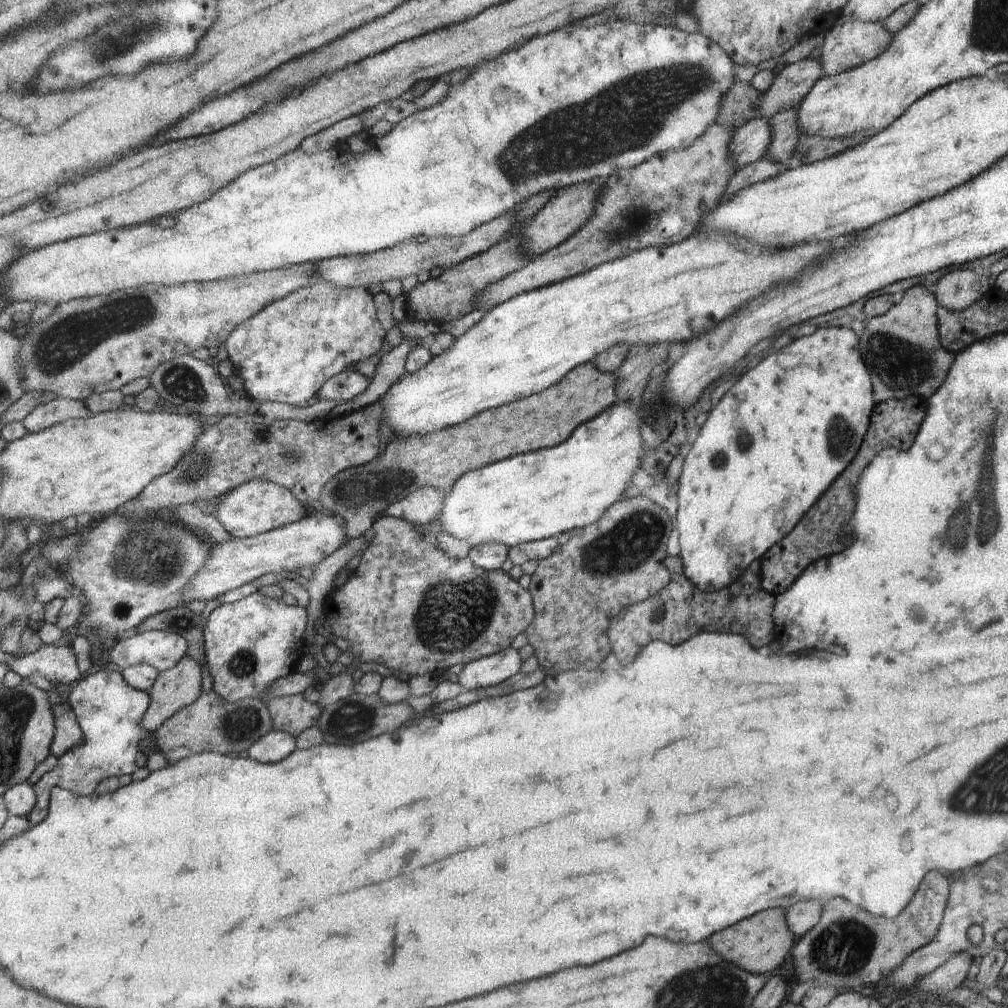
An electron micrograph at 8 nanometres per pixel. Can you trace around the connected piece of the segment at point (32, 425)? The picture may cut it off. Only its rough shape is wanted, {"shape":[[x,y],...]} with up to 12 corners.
{"shape":[[58,397],[26,420],[39,433],[70,419],[94,415],[83,401]]}

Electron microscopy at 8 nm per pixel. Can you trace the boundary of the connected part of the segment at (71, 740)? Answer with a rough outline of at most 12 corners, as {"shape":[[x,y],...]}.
{"shape":[[69,702],[53,705],[53,755],[84,744],[84,729]]}

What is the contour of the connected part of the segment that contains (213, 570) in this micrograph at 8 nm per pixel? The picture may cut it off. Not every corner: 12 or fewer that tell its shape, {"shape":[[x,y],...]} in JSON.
{"shape":[[316,512],[232,537],[192,580],[188,602],[216,600],[268,572],[320,564],[347,541]]}

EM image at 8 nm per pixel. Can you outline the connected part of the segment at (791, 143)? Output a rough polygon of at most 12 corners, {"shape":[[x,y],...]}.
{"shape":[[795,108],[768,117],[765,157],[788,165],[803,133]]}

